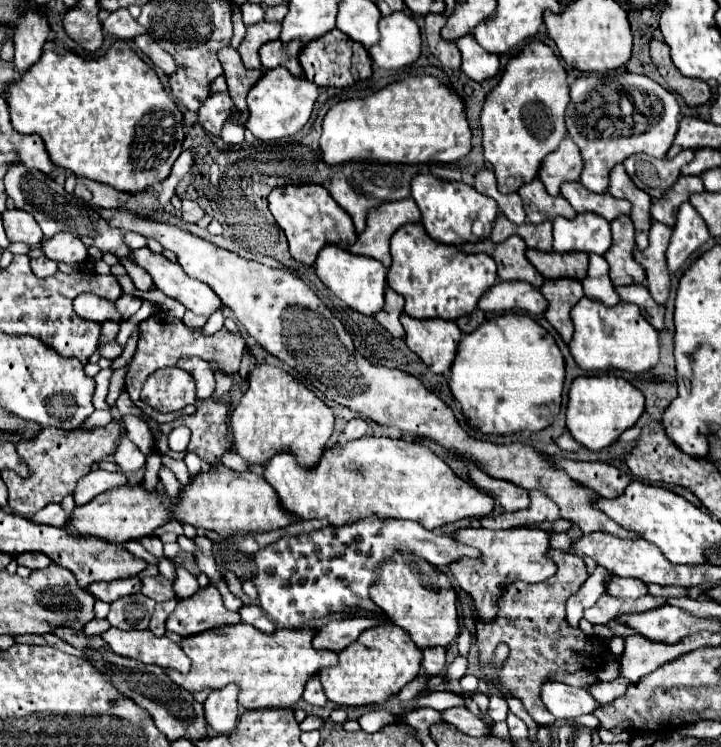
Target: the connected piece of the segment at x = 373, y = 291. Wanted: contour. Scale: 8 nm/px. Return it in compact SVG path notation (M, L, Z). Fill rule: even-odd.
M325 245L325 249L321 249L321 253L315 261L315 271L317 271L317 277L321 279L321 283L325 287L329 287L351 309L355 309L363 315L375 315L383 307L383 301L385 301L383 297L385 297L385 289L387 289L387 269L379 261L375 261L371 257L353 255L335 245Z

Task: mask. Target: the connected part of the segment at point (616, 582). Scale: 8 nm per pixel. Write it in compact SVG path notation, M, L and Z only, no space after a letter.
M611 575L605 583L607 587L607 593L611 593L613 597L631 597L631 599L637 599L637 597L643 597L647 595L647 587L643 581L637 581L637 579L625 579L625 577L617 577L617 575Z

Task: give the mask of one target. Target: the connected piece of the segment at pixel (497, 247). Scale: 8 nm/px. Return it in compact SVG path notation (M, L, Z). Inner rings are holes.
M509 237L509 241L493 243L491 239L479 243L465 243L459 247L463 253L487 253L497 263L499 281L527 281L533 287L541 287L545 277L525 257L525 241L521 237Z

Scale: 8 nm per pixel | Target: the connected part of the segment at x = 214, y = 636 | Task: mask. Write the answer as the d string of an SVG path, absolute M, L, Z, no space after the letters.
M247 623L209 629L181 639L181 645L185 645L185 655L191 659L189 673L181 675L173 669L167 669L165 673L173 683L189 693L221 689L229 683L235 683L239 687L239 705L247 711L291 707L301 699L305 681L313 673L319 673L319 669L333 667L337 663L337 653L315 651L311 647L313 633L313 629L305 627L277 629L275 633L267 635Z

